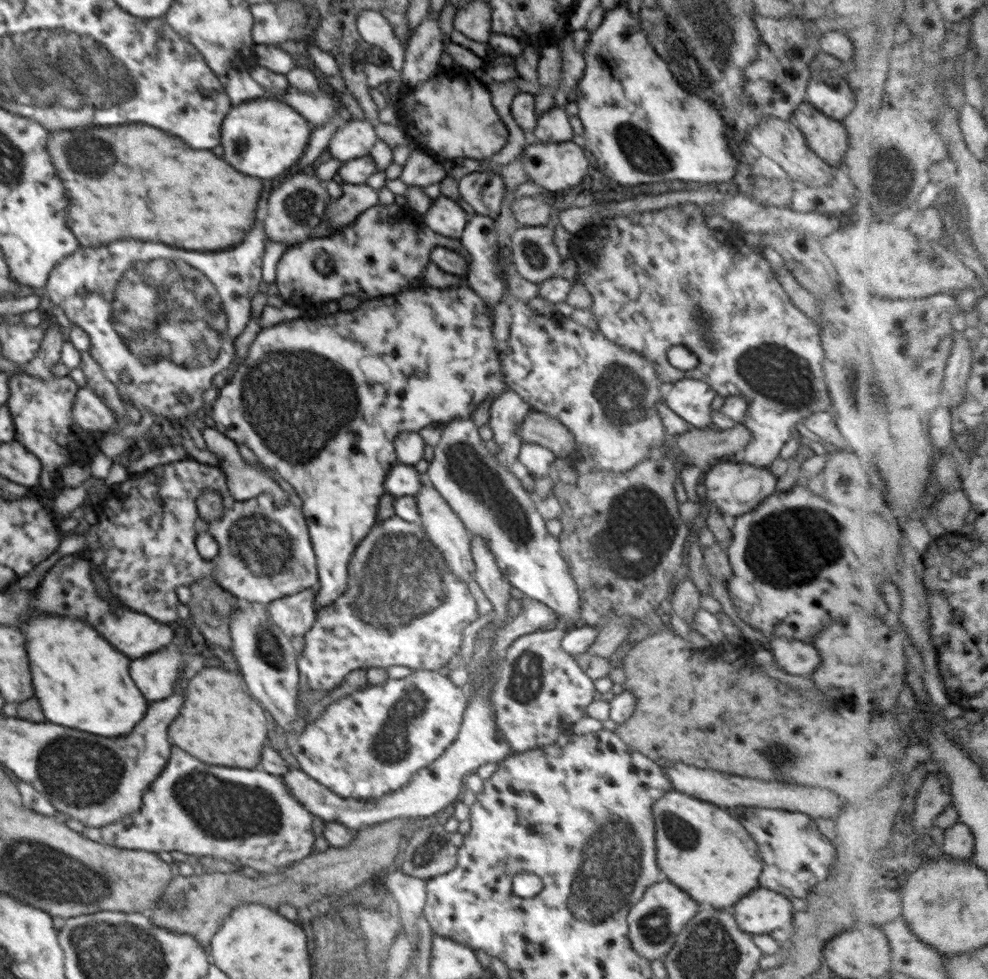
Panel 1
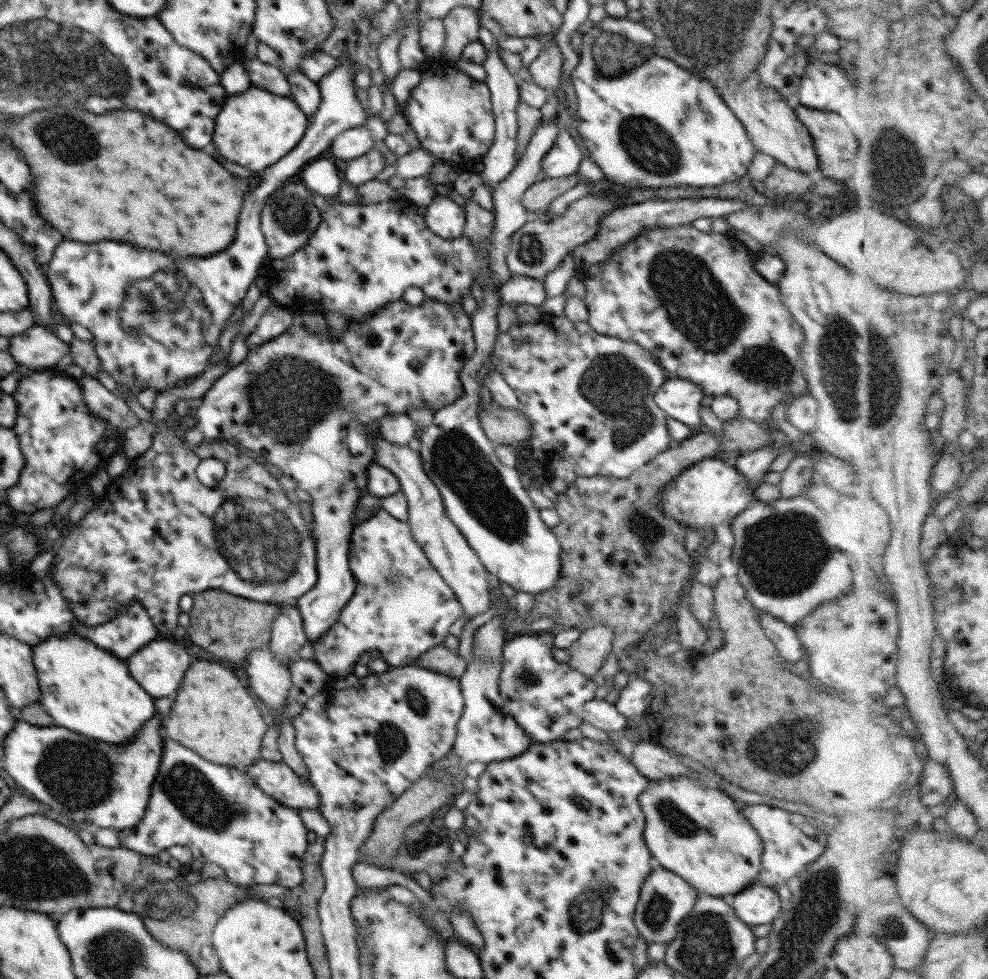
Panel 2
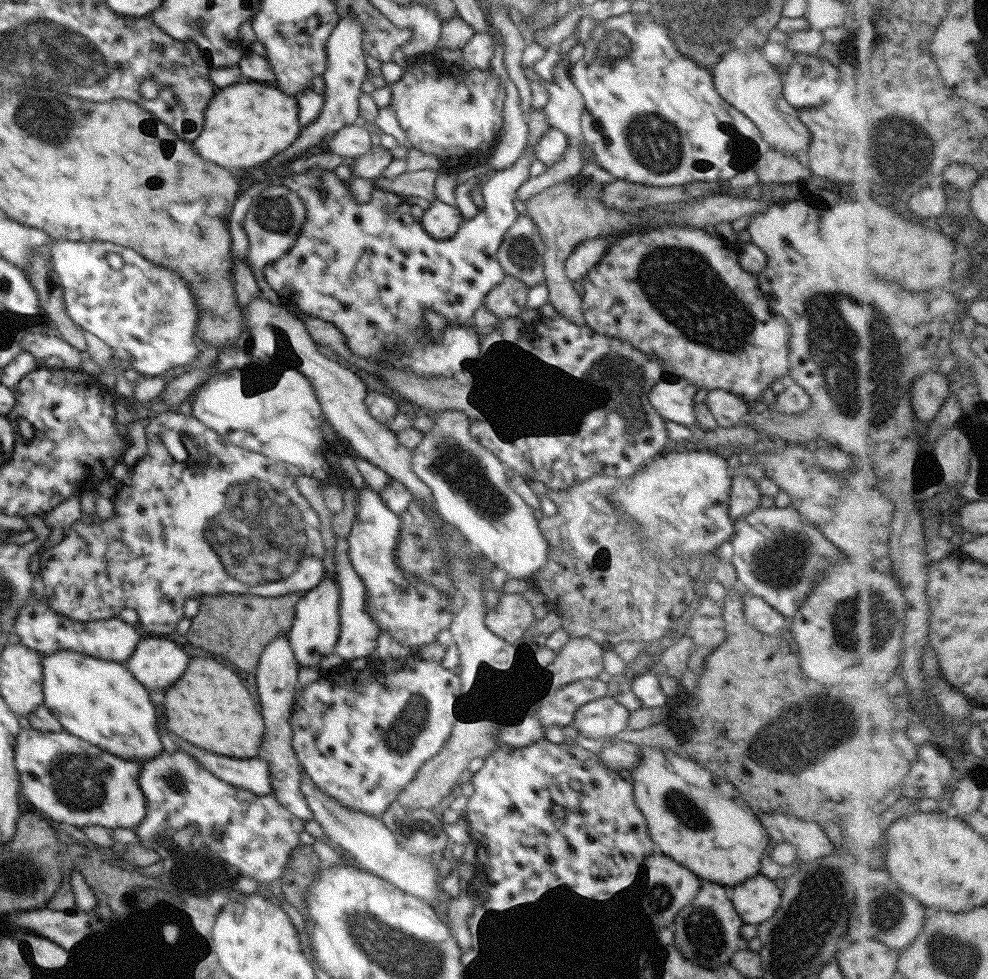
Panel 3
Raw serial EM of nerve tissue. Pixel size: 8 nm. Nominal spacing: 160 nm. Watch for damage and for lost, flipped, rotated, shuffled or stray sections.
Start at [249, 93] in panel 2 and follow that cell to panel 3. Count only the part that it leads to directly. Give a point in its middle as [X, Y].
[245, 125]

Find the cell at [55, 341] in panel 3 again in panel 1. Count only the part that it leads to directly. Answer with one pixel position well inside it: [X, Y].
[20, 342]

